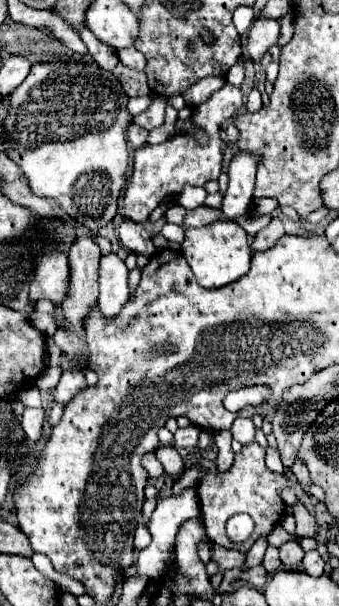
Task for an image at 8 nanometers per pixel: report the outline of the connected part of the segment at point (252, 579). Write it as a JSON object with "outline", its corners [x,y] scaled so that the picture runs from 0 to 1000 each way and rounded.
{"outline":[[[761,932],[761,936],[743,936],[743,939],[720,942],[720,946],[714,946],[714,955],[720,955],[732,965],[743,965],[743,969],[773,972],[773,969],[785,965],[785,959],[791,959],[791,946],[785,946],[785,939],[779,939],[773,932]]]}

